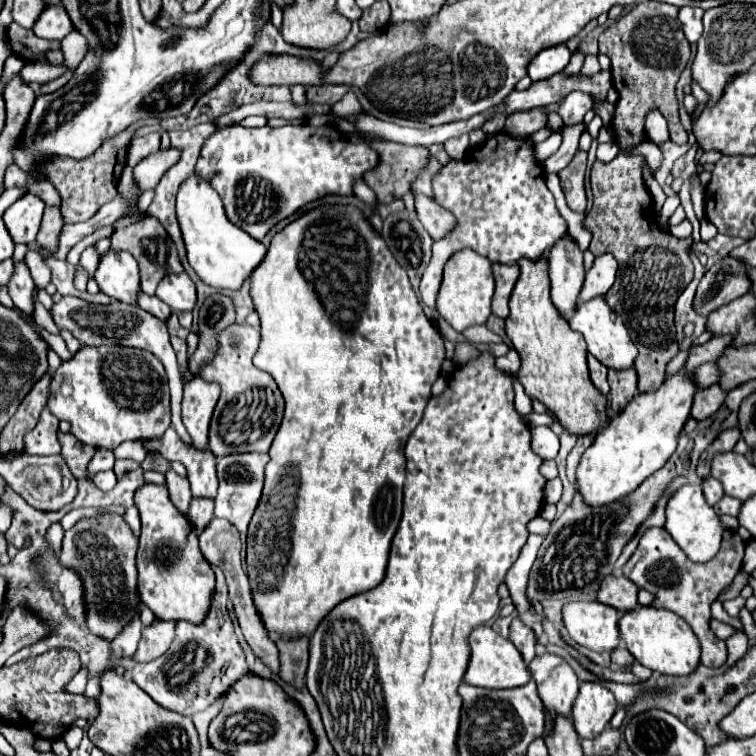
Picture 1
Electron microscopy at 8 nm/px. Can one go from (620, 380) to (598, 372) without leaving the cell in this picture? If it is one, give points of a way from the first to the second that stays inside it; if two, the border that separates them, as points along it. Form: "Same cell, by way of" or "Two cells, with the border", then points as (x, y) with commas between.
Two cells, with the border (607, 396), (610, 390), (610, 386), (607, 380), (609, 369)

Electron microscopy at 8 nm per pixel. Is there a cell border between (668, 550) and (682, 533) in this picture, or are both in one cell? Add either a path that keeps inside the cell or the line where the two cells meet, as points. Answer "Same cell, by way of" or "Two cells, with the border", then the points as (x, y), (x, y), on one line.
Two cells, with the border (664, 526), (664, 529), (668, 531), (672, 539), (680, 546), (680, 549), (688, 556), (688, 559), (700, 563), (709, 561), (720, 550), (725, 529)

